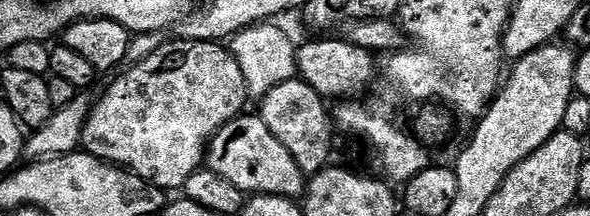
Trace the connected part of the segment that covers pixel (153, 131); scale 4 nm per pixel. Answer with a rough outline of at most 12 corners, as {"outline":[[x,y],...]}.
{"outline":[[166,41],[92,103],[84,153],[166,192],[247,103],[232,49]]}

